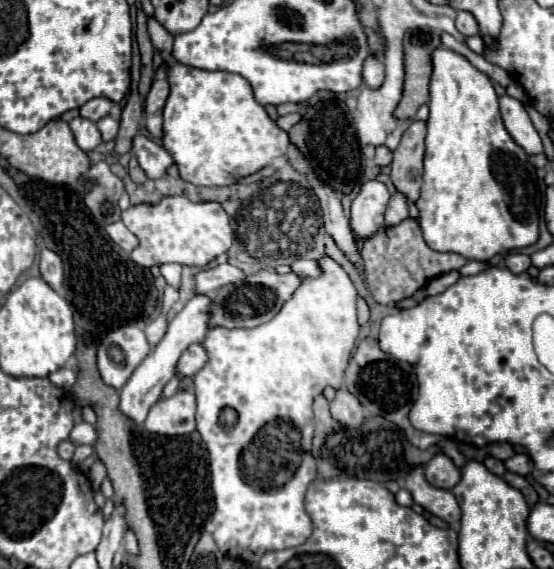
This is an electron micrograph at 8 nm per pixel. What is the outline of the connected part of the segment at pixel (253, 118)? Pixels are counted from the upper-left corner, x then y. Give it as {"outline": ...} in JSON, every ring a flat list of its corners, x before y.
{"outline":[[153,17,147,19,153,45,159,49,165,65,171,95,165,105,163,147,175,159,181,179,193,185,233,185,241,177,257,173,275,157,285,155,289,135,269,119,255,101,249,83,235,73,205,71,187,67,173,59,173,35]]}

